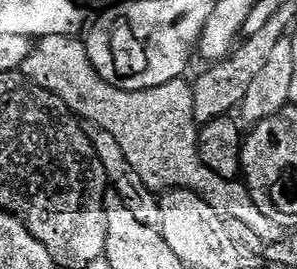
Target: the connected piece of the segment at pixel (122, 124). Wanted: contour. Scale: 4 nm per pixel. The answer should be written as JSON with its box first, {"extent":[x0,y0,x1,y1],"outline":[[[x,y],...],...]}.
{"extent":[21,35,280,243],"outline":[[[69,35],[40,37],[32,47],[29,57],[23,61],[21,73],[29,81],[37,83],[39,87],[53,92],[71,109],[72,114],[78,116],[84,123],[92,122],[90,124],[92,127],[113,135],[117,144],[121,144],[121,152],[125,152],[125,160],[129,160],[133,172],[137,172],[137,176],[141,176],[143,183],[152,191],[166,192],[175,187],[198,191],[219,213],[230,219],[232,223],[240,222],[247,225],[264,243],[276,242],[280,239],[280,223],[274,218],[265,216],[265,212],[257,208],[257,204],[251,198],[250,189],[244,183],[242,186],[242,181],[217,176],[201,160],[199,155],[201,126],[195,121],[194,92],[190,81],[176,80],[148,90],[119,90],[105,81],[93,68],[86,45],[80,39]]]}

